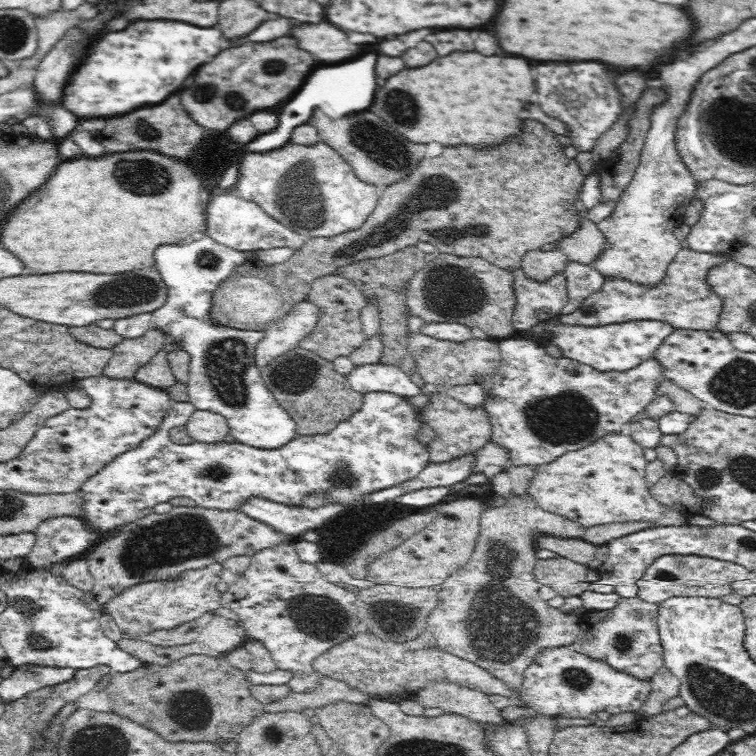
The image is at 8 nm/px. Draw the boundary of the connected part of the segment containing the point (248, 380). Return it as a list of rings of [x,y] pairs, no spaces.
[[[206,234],[204,235],[204,252],[194,252],[190,250],[190,244],[184,246],[175,242],[156,248],[156,266],[153,268],[161,275],[161,281],[167,291],[167,299],[152,313],[152,316],[154,328],[168,333],[170,342],[182,341],[182,349],[190,354],[189,377],[186,382],[189,402],[198,410],[208,410],[224,417],[234,443],[275,451],[295,439],[299,433],[295,421],[288,416],[287,410],[282,408],[268,390],[262,380],[259,367],[255,365],[255,348],[263,339],[263,331],[253,329],[240,331],[238,328],[217,326],[214,322],[210,322],[209,318],[212,293],[233,274],[236,267],[248,260],[248,254],[250,252],[239,252],[214,242],[214,239]]]

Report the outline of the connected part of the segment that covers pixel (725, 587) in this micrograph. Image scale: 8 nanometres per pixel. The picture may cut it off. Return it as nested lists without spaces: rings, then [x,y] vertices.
[[[664,555],[648,565],[644,576],[636,582],[636,591],[642,600],[656,604],[671,596],[720,598],[734,593],[731,583],[746,580],[751,574],[747,568],[724,560],[696,555]]]

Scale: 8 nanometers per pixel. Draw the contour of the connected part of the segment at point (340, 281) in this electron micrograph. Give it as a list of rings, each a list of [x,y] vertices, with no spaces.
[[[326,275],[314,280],[306,294],[310,304],[317,306],[318,319],[315,327],[299,342],[318,356],[333,361],[336,357],[348,357],[366,339],[361,323],[361,308],[364,296],[347,279],[337,275]]]

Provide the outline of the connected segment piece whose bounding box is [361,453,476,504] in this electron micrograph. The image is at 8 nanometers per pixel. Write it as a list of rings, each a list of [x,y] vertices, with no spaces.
[[[468,453],[448,462],[429,462],[428,466],[422,472],[419,472],[416,478],[396,484],[392,488],[384,488],[384,490],[372,492],[372,494],[368,494],[361,502],[382,504],[382,502],[394,501],[395,498],[420,488],[458,484],[458,482],[466,480],[470,474],[474,474],[474,462],[476,462],[474,458],[476,458],[474,453]]]

